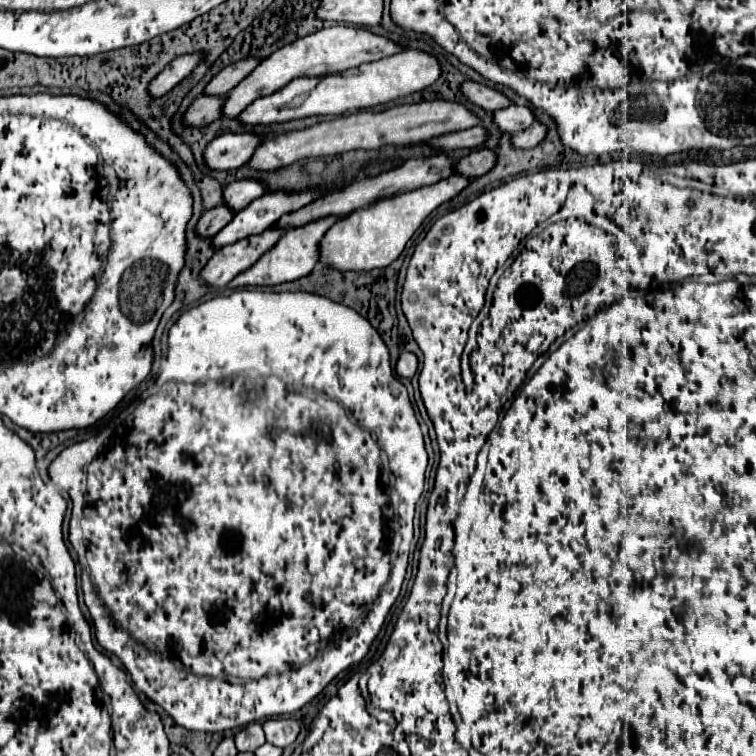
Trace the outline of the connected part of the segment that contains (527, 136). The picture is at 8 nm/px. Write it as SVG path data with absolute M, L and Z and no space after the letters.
M536 122L536 124L530 126L528 130L516 134L516 136L512 138L512 142L514 142L516 148L534 148L534 146L538 146L538 144L546 138L546 134L548 134L548 126Z

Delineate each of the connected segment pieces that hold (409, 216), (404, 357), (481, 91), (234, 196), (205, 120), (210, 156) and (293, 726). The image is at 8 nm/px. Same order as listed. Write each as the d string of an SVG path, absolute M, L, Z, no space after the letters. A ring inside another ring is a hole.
M452 174L446 180L440 180L432 186L422 186L410 192L404 192L394 198L384 198L378 204L370 204L360 208L346 218L342 218L334 228L330 228L322 240L322 262L336 270L372 270L384 268L394 262L404 250L406 242L412 238L416 228L424 222L424 218L436 210L440 204L452 200L470 184L470 178Z
M402 352L396 364L396 374L400 378L412 378L418 370L418 358L412 352Z
M472 80L462 84L462 92L470 102L474 102L476 106L480 106L484 110L490 110L490 112L494 112L498 108L508 108L512 104L512 100L508 96L504 96L502 92L494 90L492 86L472 82Z
M256 178L236 180L224 188L224 204L230 206L234 212L240 212L242 208L246 208L252 200L260 198L262 194L266 194L264 182Z
M200 96L192 102L192 106L186 112L186 124L202 126L218 120L222 116L222 104L226 100L218 96Z
M252 132L242 134L220 134L214 138L204 150L206 164L212 170L232 170L246 166L250 156L254 156L256 148L262 146L264 138Z
M292 718L266 720L262 726L264 726L264 732L266 732L266 742L270 742L278 748L290 746L300 732L300 722L292 720Z

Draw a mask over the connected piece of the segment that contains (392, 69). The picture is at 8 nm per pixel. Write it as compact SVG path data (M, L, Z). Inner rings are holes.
M402 50L390 58L382 58L370 64L362 64L358 68L350 68L342 74L330 76L316 76L316 78L298 78L286 84L284 88L276 90L274 94L262 96L254 100L242 114L240 120L246 124L274 124L274 122L288 122L294 118L304 116L318 116L318 114L350 114L360 108L384 104L406 94L424 90L432 86L442 74L442 66L436 56L424 50Z

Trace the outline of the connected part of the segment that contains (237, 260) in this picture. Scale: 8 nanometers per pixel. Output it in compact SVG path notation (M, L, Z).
M270 228L258 236L248 236L236 244L216 250L200 274L202 280L212 288L224 288L230 280L234 280L246 268L254 266L258 258L274 248L284 232L284 228Z

